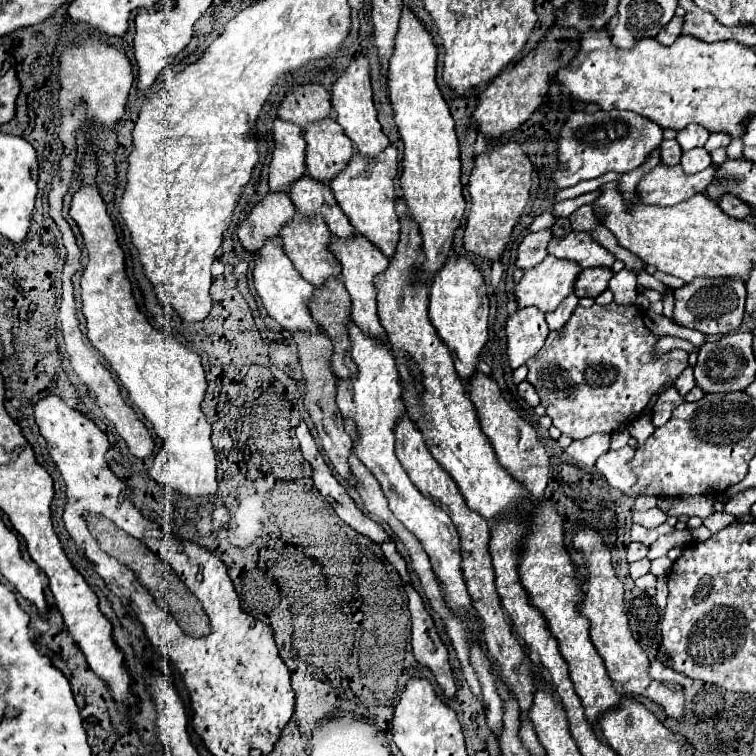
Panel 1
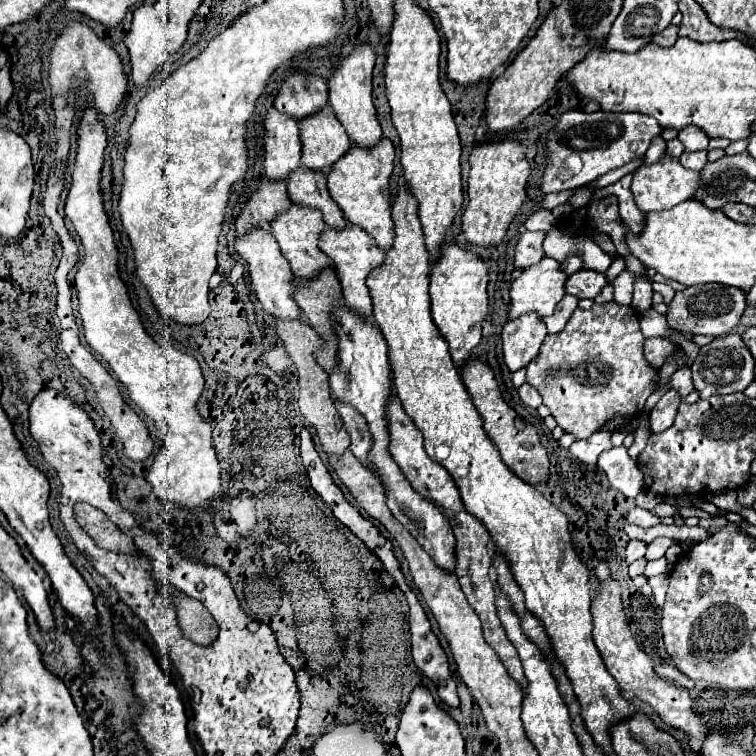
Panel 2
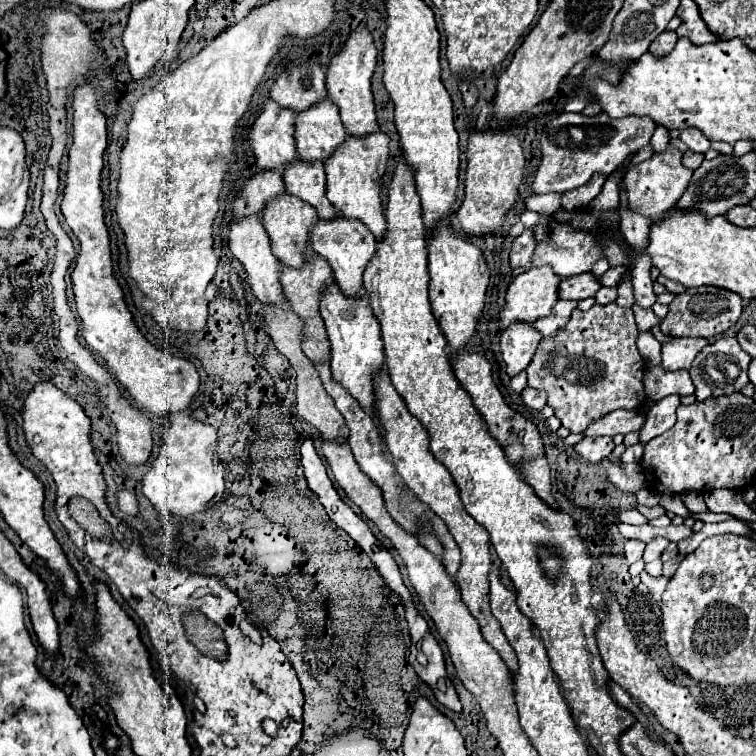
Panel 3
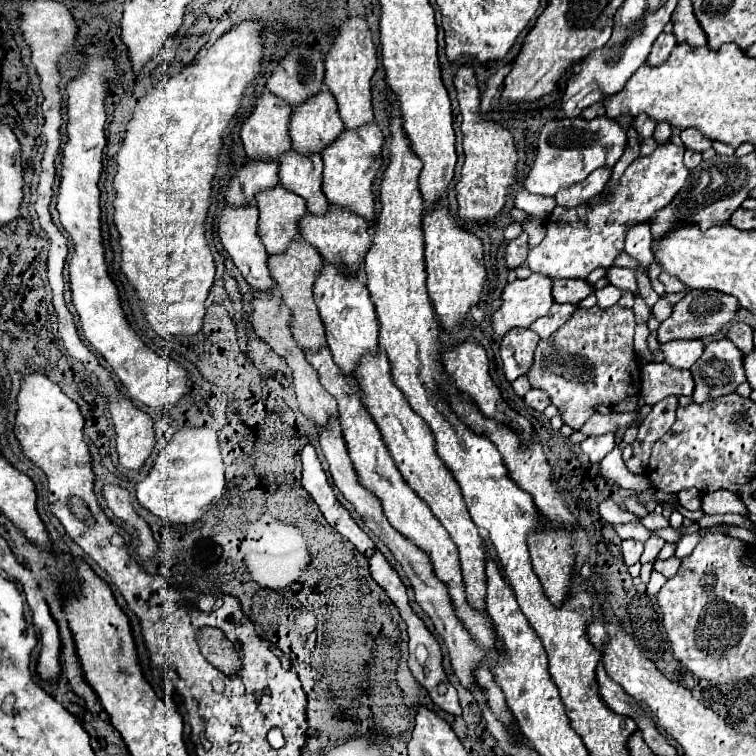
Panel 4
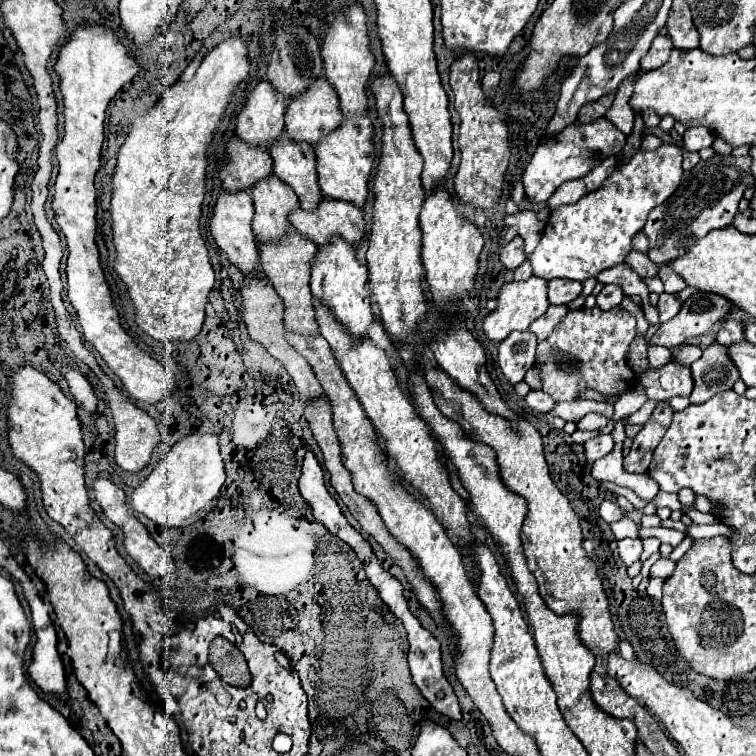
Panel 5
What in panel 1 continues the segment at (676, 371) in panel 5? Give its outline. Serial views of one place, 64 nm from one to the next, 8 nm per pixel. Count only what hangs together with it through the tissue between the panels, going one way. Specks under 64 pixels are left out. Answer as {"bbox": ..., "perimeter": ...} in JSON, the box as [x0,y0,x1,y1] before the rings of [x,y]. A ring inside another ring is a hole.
{"bbox":[676,368,696,396],"perimeter":[[[688,368],[688,370],[684,370],[678,378],[676,378],[676,390],[680,392],[680,396],[686,396],[694,386],[696,386],[696,380],[694,380],[694,376],[692,376],[692,368]]]}

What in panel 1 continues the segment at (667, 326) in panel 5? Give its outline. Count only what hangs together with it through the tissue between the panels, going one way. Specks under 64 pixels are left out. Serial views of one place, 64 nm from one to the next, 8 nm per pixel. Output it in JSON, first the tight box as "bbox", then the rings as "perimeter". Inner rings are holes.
{"bbox":[674,278,746,334],"perimeter":[[[696,278],[674,290],[674,320],[680,326],[700,330],[704,334],[730,334],[738,330],[744,318],[746,286],[736,278]]]}

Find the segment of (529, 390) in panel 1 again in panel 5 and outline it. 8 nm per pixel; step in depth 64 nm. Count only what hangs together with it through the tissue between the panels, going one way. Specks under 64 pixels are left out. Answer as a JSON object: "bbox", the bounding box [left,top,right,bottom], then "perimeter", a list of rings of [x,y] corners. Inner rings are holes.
{"bbox":[524,390,554,414],"perimeter":[[[530,390],[524,400],[528,402],[528,406],[534,412],[542,412],[542,414],[546,414],[554,406],[554,400],[546,392],[542,392],[542,390]]]}

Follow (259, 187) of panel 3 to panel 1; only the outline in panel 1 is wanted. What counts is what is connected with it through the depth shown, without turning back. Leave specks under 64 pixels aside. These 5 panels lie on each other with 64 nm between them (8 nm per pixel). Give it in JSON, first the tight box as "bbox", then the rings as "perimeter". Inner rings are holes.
{"bbox":[238,192,296,252],"perimeter":[[[270,192],[262,204],[254,206],[248,218],[242,222],[238,230],[238,238],[242,246],[250,252],[260,252],[266,240],[274,240],[280,236],[284,224],[288,224],[296,214],[296,208],[290,196],[276,196]]]}

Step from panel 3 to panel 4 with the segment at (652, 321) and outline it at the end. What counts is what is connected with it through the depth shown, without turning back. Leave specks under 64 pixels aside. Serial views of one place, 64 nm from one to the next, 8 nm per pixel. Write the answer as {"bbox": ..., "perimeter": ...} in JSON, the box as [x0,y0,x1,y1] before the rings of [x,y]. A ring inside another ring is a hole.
{"bbox":[633,295,651,324],"perimeter":[[[636,295],[636,302],[633,305],[633,311],[637,324],[647,323],[651,316],[651,308],[644,304],[644,300]]]}

